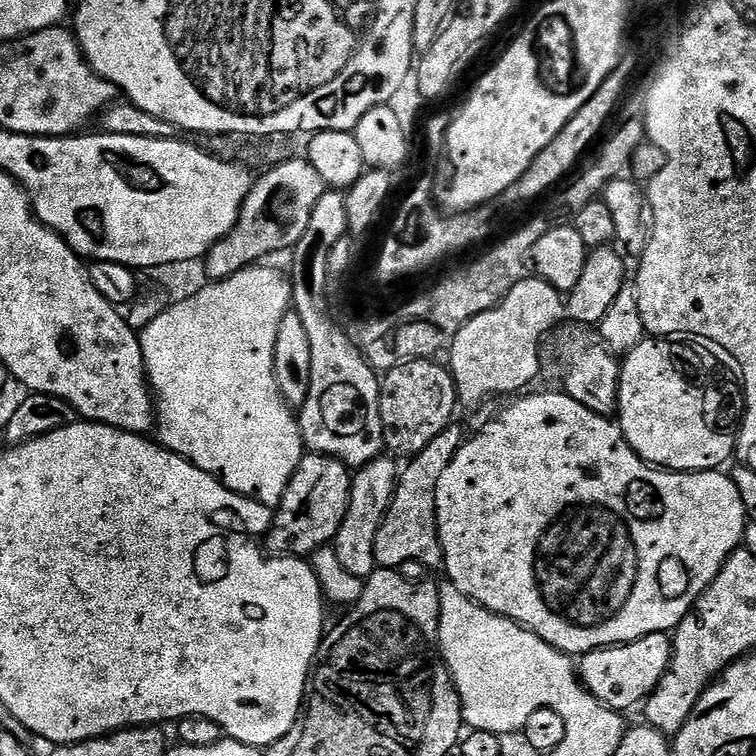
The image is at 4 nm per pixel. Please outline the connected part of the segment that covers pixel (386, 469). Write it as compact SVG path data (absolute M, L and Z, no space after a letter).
M381 454L364 467L355 469L346 518L342 518L342 526L334 541L338 562L342 562L342 570L351 576L367 578L378 567L374 558L374 540L396 488L398 465L395 463L397 461L391 455Z

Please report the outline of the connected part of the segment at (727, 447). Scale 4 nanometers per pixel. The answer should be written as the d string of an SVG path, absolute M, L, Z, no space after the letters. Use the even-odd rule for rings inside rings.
M645 338L636 347L631 348L623 357L620 366L620 407L618 423L624 432L626 442L640 455L646 463L669 472L711 472L723 469L724 463L732 456L732 451L738 448L738 425L742 420L744 410L744 394L738 379L737 369L733 361L719 351L714 342L703 342L695 338Z

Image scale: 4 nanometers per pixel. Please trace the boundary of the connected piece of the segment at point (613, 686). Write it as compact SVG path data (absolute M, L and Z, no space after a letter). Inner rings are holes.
M667 632L646 634L629 644L613 644L611 648L596 648L585 652L578 660L580 683L588 693L607 708L625 710L643 705L666 674L672 657L672 642Z

